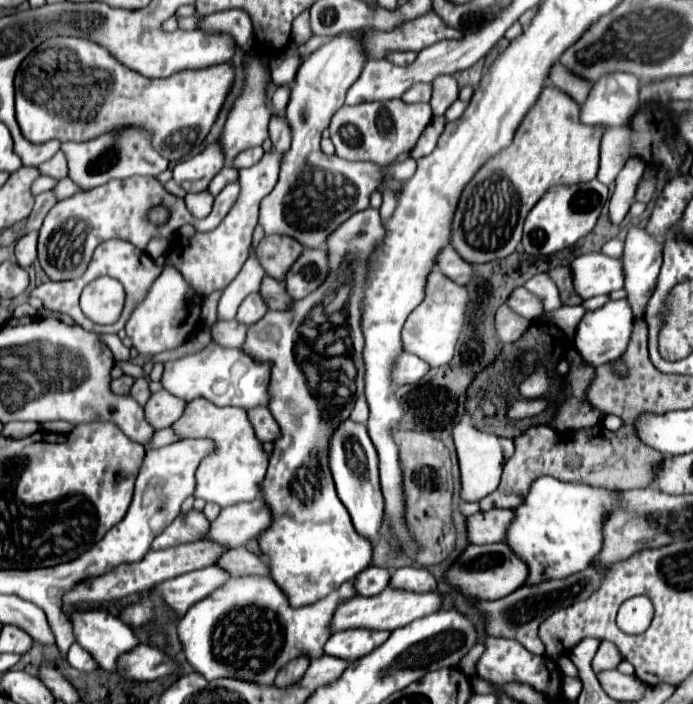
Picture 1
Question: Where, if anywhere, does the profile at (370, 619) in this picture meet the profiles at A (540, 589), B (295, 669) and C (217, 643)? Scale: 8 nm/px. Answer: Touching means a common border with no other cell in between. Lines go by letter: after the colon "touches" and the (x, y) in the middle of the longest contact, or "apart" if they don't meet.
A: apart
B: apart
C: touches (339, 608)

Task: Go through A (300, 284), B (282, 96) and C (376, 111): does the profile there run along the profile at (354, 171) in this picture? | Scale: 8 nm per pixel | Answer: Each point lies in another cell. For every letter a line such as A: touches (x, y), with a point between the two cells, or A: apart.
A: touches (315, 248)
B: touches (288, 101)
C: touches (359, 161)

